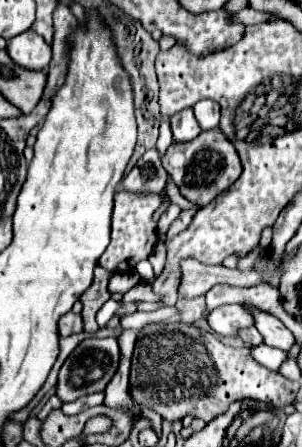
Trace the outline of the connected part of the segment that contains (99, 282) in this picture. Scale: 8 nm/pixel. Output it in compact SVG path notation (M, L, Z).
M97 265L92 286L80 296L80 302L84 304L84 310L82 310L84 332L94 334L94 332L98 330L98 324L96 324L94 318L96 318L96 312L100 310L100 306L112 296L110 290L108 290L108 282L110 282L110 278L112 278L112 272Z

